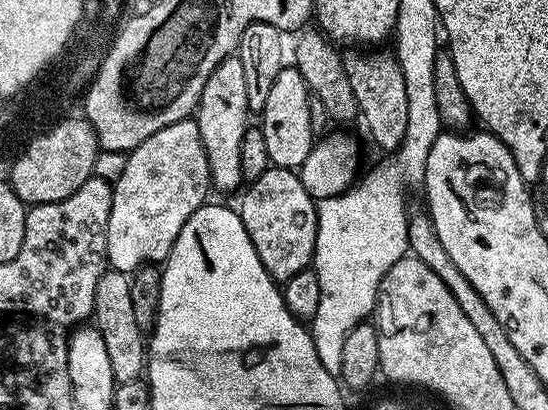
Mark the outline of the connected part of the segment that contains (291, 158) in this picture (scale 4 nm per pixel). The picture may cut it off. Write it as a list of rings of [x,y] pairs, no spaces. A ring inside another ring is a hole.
[[[284,65],[281,72],[277,72],[277,80],[273,80],[273,88],[265,99],[265,108],[261,115],[261,125],[265,132],[265,144],[269,151],[269,160],[272,166],[280,166],[286,170],[295,170],[303,165],[305,156],[309,156],[311,147],[317,141],[317,133],[311,127],[311,104],[313,106],[312,92],[294,65]]]

